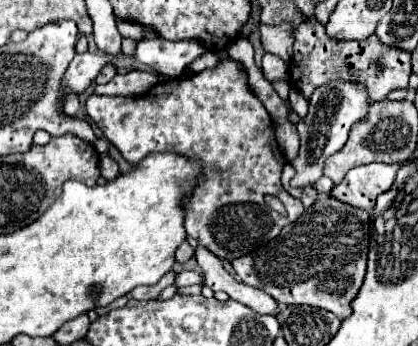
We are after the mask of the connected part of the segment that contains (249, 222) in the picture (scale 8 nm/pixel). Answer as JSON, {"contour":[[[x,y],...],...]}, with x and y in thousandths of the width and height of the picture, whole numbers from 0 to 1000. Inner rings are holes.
{"contour":[[[529,171],[529,188],[510,199],[380,240],[342,280],[218,275],[208,286],[208,332],[227,361],[237,361],[251,396],[313,477],[328,477],[347,448],[376,436],[419,436],[481,465],[486,512],[457,564],[443,621],[443,662],[452,685],[471,691],[481,714],[514,731],[524,749],[557,754],[620,720],[624,708],[658,691],[682,650],[701,645],[725,616],[725,587],[696,569],[672,535],[672,494],[687,465],[658,408],[653,350],[629,298],[600,263],[581,188],[562,171]],[[634,564],[667,569],[682,592],[682,616],[672,621],[648,604],[634,587]]]}

